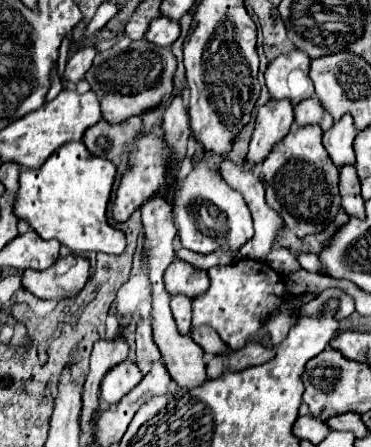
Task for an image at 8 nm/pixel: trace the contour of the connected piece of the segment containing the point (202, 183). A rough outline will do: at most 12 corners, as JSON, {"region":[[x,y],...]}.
{"region":[[205,162],[171,190],[183,248],[239,250],[245,200]]}

